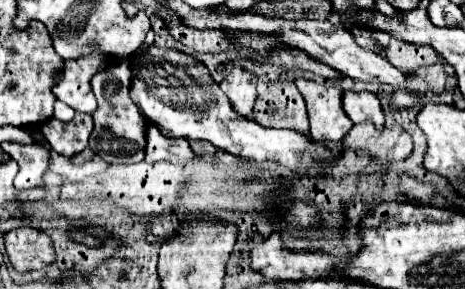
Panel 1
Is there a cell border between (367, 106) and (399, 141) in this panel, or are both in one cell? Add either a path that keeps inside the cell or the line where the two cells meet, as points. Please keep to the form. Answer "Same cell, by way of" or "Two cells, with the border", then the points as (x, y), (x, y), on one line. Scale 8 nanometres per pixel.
Two cells, with the border (354, 124), (370, 122), (370, 124), (374, 126), (376, 130), (381, 130), (386, 125)

